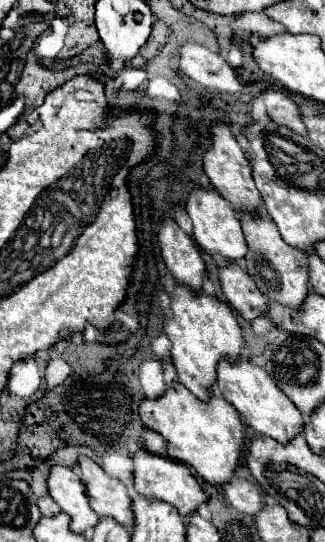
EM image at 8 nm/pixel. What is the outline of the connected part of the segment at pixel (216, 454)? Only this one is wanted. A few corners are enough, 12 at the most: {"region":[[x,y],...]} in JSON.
{"region":[[180,382],[140,404],[172,460],[232,480],[246,426],[232,404]]}

